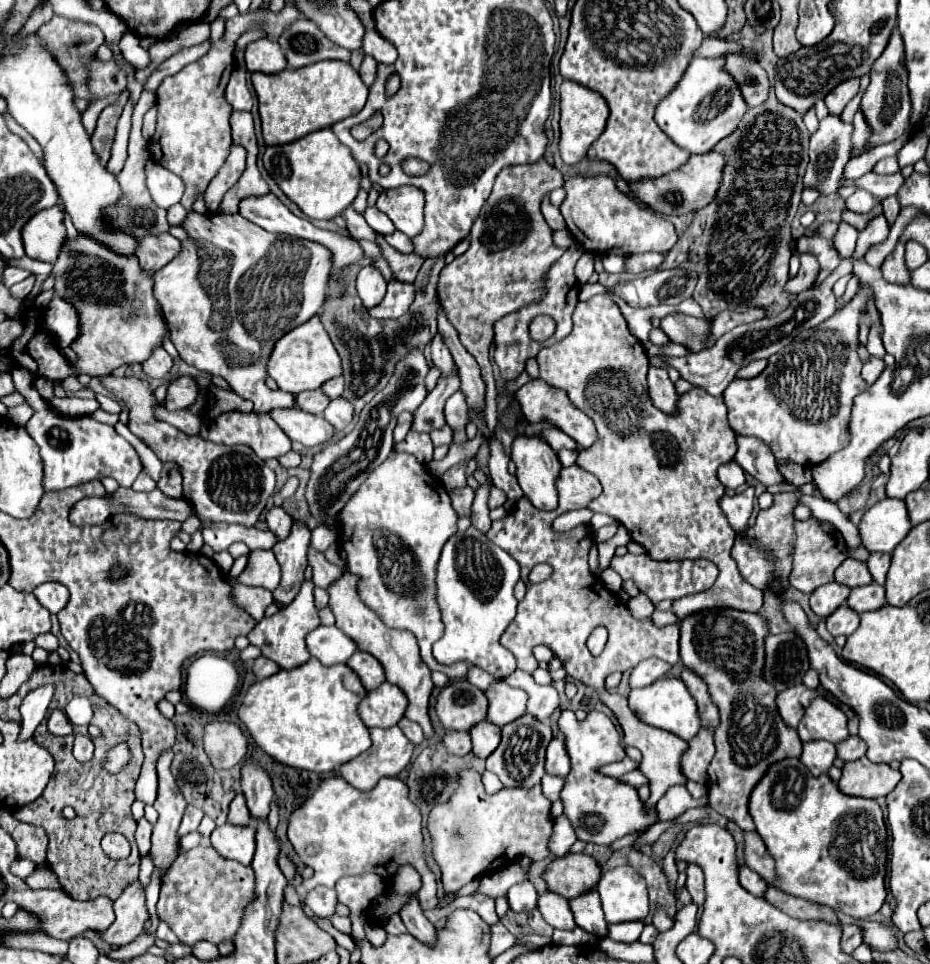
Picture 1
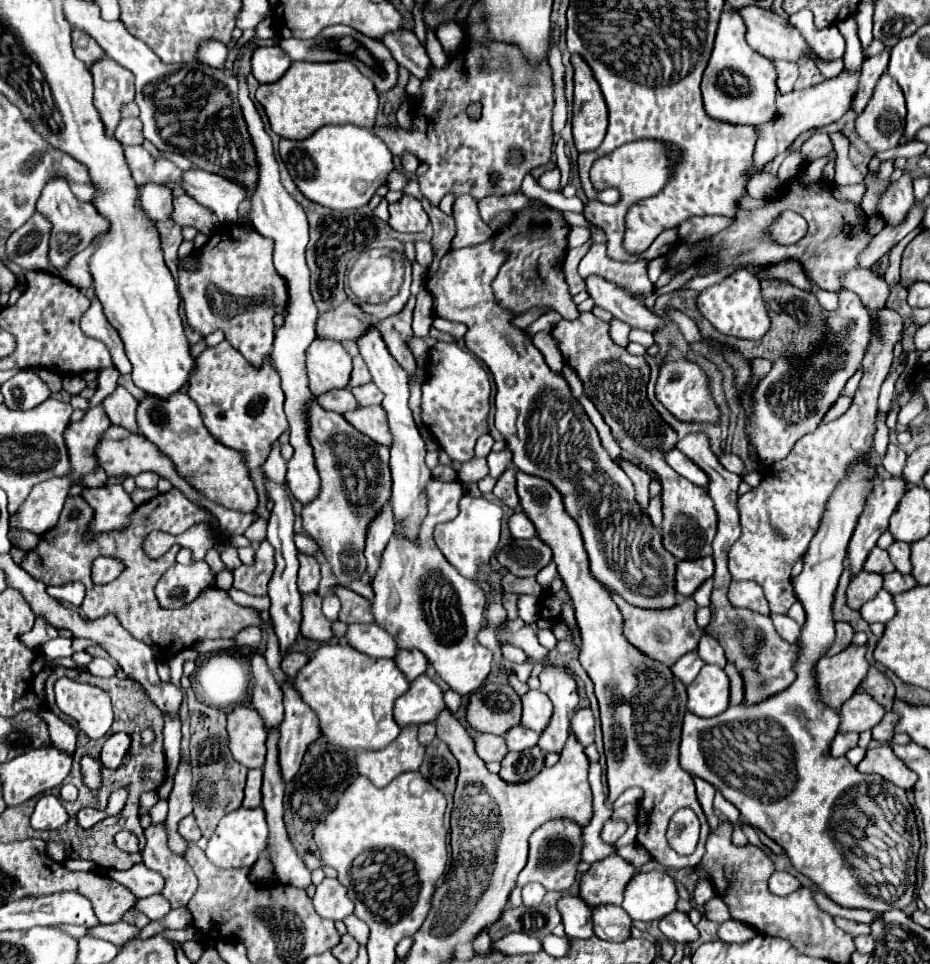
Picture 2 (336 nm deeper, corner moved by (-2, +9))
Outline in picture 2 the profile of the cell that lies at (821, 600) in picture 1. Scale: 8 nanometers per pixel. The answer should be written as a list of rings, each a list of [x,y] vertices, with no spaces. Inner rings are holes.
[[[861,571],[855,581],[849,583],[847,603],[851,609],[861,609],[865,601],[871,601],[883,589],[883,575]]]

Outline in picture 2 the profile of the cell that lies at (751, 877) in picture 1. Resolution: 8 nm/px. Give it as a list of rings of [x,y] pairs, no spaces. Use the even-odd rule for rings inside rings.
[[[773,873],[771,879],[769,879],[769,891],[773,895],[779,895],[779,897],[791,895],[799,887],[801,887],[801,883],[791,873]]]

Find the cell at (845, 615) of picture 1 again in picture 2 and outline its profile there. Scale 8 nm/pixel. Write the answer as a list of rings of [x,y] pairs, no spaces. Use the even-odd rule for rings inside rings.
[[[881,589],[875,599],[867,601],[861,607],[861,615],[863,615],[863,619],[867,623],[877,623],[877,621],[887,623],[887,621],[891,621],[895,617],[895,613],[897,613],[897,609],[893,605],[893,595],[887,593],[885,589]]]

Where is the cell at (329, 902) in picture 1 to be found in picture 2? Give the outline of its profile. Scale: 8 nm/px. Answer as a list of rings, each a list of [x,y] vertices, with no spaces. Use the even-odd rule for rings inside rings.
[[[323,879],[323,883],[317,885],[313,905],[323,919],[331,921],[343,921],[353,913],[353,903],[347,897],[347,889],[337,879]]]

